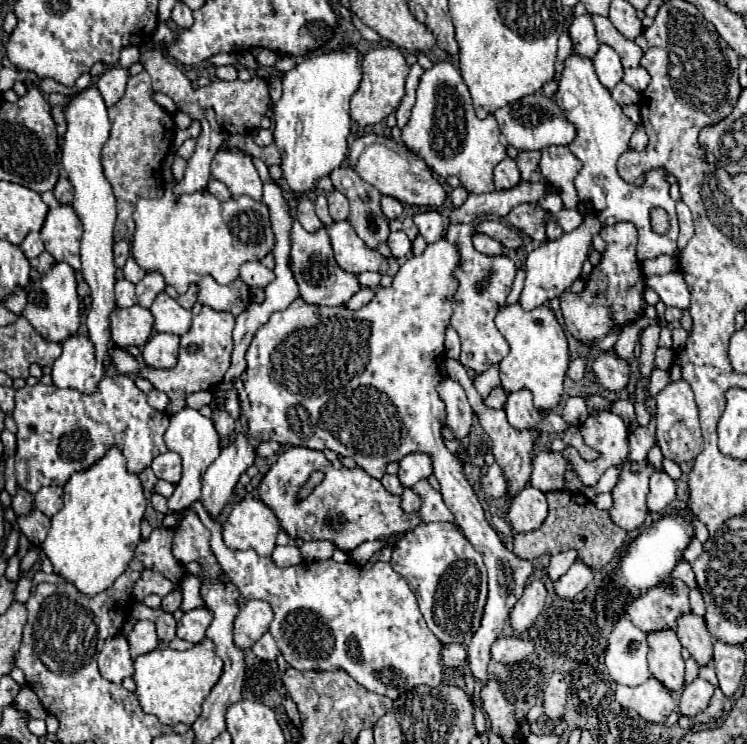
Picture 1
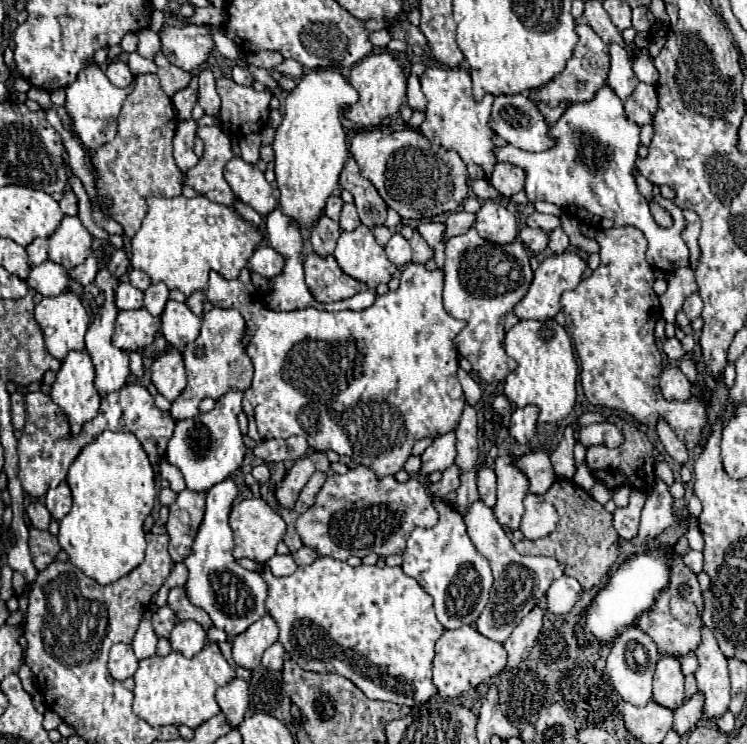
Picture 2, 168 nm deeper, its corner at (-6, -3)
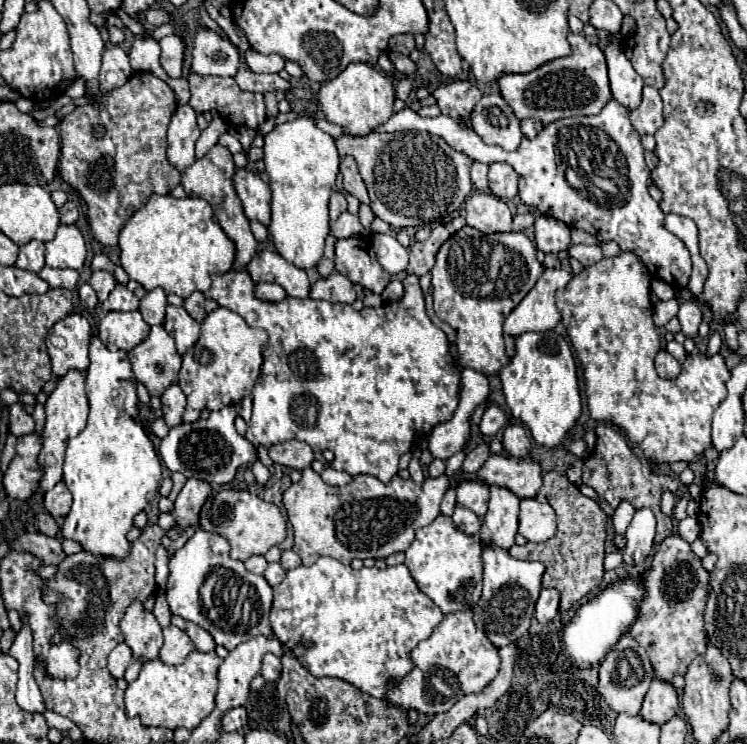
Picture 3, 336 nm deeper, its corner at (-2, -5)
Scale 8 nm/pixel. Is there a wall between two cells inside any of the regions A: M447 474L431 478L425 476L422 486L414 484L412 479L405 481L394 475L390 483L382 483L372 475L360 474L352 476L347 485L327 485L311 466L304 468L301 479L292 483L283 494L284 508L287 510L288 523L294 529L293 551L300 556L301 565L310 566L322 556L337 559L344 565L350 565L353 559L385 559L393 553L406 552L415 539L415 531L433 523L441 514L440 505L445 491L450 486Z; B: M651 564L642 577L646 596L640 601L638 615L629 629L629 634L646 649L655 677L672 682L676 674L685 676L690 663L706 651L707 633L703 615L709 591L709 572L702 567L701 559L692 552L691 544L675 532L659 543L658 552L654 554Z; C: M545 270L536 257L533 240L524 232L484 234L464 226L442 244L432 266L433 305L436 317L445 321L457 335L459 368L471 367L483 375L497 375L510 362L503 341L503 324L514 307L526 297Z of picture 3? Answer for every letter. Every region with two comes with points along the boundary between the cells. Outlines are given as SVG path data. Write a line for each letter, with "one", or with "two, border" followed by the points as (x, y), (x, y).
A: one
B: one
C: one

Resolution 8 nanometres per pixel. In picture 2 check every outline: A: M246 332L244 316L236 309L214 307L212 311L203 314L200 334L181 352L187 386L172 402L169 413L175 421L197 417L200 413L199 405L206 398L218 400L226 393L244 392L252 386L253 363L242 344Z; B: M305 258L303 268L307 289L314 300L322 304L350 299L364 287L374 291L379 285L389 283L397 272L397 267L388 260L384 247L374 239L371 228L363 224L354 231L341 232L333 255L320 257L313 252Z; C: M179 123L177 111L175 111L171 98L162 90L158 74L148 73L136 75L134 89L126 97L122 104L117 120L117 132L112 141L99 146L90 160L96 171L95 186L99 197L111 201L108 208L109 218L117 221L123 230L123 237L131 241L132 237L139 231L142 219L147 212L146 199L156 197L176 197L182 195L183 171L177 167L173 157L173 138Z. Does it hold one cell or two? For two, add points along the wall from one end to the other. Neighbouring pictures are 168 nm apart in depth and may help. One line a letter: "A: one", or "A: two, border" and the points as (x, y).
A: one
B: two, border (333, 255), (337, 264), (364, 286)
C: one

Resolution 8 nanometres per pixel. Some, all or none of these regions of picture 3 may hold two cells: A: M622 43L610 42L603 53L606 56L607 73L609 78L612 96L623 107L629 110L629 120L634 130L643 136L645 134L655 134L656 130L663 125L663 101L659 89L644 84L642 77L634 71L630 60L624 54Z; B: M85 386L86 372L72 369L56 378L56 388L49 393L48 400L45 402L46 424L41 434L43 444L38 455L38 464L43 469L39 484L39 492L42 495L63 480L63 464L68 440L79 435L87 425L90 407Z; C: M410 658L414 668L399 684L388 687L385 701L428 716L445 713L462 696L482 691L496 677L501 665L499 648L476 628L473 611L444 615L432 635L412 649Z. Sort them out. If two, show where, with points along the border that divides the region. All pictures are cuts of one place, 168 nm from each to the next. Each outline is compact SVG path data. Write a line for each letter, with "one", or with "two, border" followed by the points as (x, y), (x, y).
A: two, border (645, 84), (641, 90), (640, 102), (633, 109), (629, 110)
B: one
C: one

